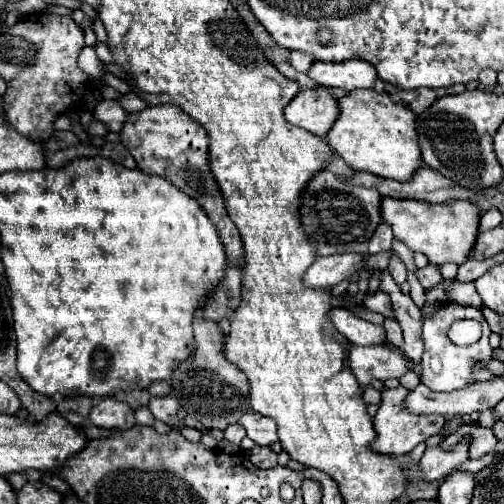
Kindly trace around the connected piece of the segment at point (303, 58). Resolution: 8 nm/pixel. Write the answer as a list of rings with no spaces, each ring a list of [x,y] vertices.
[[[291,51],[291,53],[289,53],[289,65],[295,67],[297,71],[301,71],[301,73],[307,73],[307,71],[309,71],[309,65],[311,65],[313,61],[315,61],[315,59],[309,57],[307,53],[297,53],[297,51]]]

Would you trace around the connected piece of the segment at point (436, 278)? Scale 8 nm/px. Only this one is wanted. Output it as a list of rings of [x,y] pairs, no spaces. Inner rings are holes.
[[[429,263],[427,267],[423,267],[423,269],[419,269],[417,275],[419,275],[419,281],[421,281],[421,285],[423,285],[425,289],[435,287],[435,285],[443,279],[439,267],[437,267],[437,265],[431,265],[431,263]]]

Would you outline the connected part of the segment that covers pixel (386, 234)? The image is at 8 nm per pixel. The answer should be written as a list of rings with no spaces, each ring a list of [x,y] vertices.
[[[381,223],[369,241],[369,253],[391,251],[391,243],[393,243],[393,231],[389,229],[389,225]]]

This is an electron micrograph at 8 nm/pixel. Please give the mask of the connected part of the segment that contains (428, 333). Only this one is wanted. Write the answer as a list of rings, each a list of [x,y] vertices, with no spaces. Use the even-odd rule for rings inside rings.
[[[449,303],[445,307],[441,307],[435,315],[431,315],[429,319],[425,319],[423,323],[423,343],[425,343],[425,351],[423,351],[423,357],[421,357],[421,383],[427,385],[429,389],[433,391],[457,391],[457,389],[463,389],[467,385],[473,385],[473,383],[479,383],[479,381],[489,381],[493,379],[495,375],[489,373],[487,369],[481,369],[481,371],[473,371],[471,365],[477,363],[477,361],[487,361],[491,359],[491,347],[489,347],[489,325],[483,317],[483,313],[475,307],[465,307],[465,305],[459,305],[459,303]],[[451,315],[457,315],[461,319],[477,319],[481,325],[483,325],[483,335],[477,343],[469,345],[469,347],[459,347],[459,345],[453,345],[447,337],[447,331],[451,327]]]

